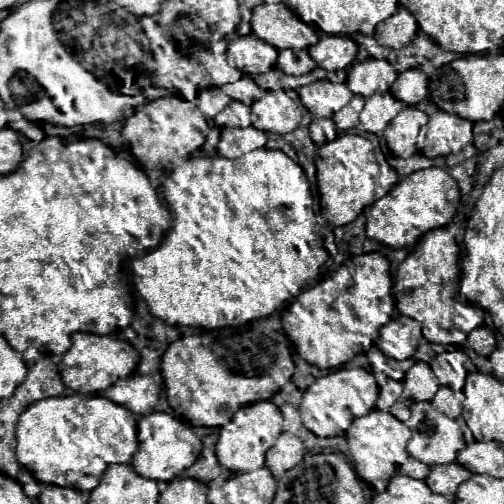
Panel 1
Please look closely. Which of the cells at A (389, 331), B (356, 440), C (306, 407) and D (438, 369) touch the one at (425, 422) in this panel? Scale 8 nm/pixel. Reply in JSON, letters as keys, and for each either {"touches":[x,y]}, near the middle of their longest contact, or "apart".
{"A":"apart","B":{"touches":[408,439]},"C":"apart","D":"apart"}

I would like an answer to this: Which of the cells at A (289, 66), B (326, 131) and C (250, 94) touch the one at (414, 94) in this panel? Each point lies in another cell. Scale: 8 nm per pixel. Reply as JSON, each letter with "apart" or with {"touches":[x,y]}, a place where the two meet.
{"A":"apart","B":"apart","C":"apart"}

